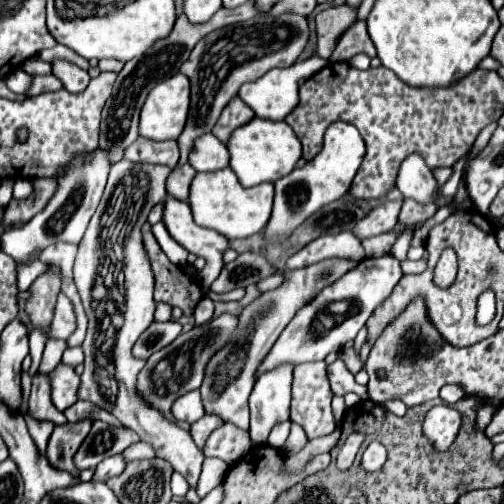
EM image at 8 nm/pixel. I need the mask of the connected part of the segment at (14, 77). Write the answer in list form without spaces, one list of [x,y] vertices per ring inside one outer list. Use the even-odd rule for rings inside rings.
[[[14,69],[8,77],[6,77],[6,83],[12,91],[28,91],[32,87],[32,81],[34,81],[34,75],[28,75],[24,69]]]

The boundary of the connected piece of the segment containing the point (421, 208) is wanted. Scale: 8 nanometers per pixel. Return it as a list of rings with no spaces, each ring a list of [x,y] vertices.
[[[404,199],[404,205],[402,205],[400,215],[398,215],[398,223],[400,225],[420,223],[420,221],[426,221],[428,215],[434,215],[434,213],[436,213],[436,205],[420,205],[416,201]]]

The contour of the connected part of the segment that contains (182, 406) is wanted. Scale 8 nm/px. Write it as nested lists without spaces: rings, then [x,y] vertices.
[[[200,391],[186,393],[184,397],[176,399],[172,405],[172,413],[176,419],[182,419],[186,423],[194,423],[204,415],[204,405],[200,399]]]

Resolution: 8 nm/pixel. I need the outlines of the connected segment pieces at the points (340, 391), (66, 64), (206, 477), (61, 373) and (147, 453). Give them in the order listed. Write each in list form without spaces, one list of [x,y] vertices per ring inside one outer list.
[[[336,359],[332,365],[328,365],[330,377],[332,377],[332,391],[334,395],[344,395],[348,391],[356,391],[356,381],[354,375],[346,369],[346,365]]]
[[[54,59],[52,61],[52,73],[64,83],[64,89],[72,91],[72,93],[80,93],[88,87],[90,83],[90,75],[88,71],[80,69],[78,65],[70,63],[70,61],[62,61],[62,59]]]
[[[206,457],[204,459],[204,467],[202,467],[202,475],[198,481],[198,497],[202,499],[204,495],[208,495],[208,491],[212,491],[218,483],[222,483],[226,473],[226,463],[222,459],[216,457]]]
[[[60,363],[52,373],[52,401],[54,405],[64,411],[72,403],[76,403],[76,389],[80,385],[80,377],[74,373],[72,367]]]
[[[138,441],[138,443],[130,445],[123,452],[123,457],[127,463],[130,463],[130,461],[136,461],[136,459],[152,459],[152,457],[154,457],[154,451],[150,449],[148,443]]]

